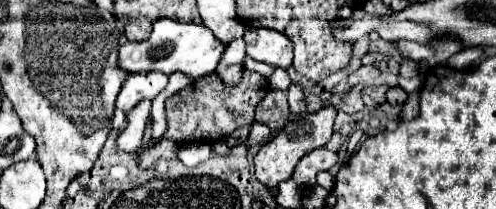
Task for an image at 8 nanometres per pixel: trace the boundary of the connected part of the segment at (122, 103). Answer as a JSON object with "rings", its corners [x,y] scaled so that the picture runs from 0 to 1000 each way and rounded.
{"rings":[[[294,344],[294,354],[262,354],[258,383],[250,392],[238,478],[234,478],[234,517],[262,536],[278,488],[286,478],[306,478],[315,469],[339,402],[339,364],[327,344]]]}

